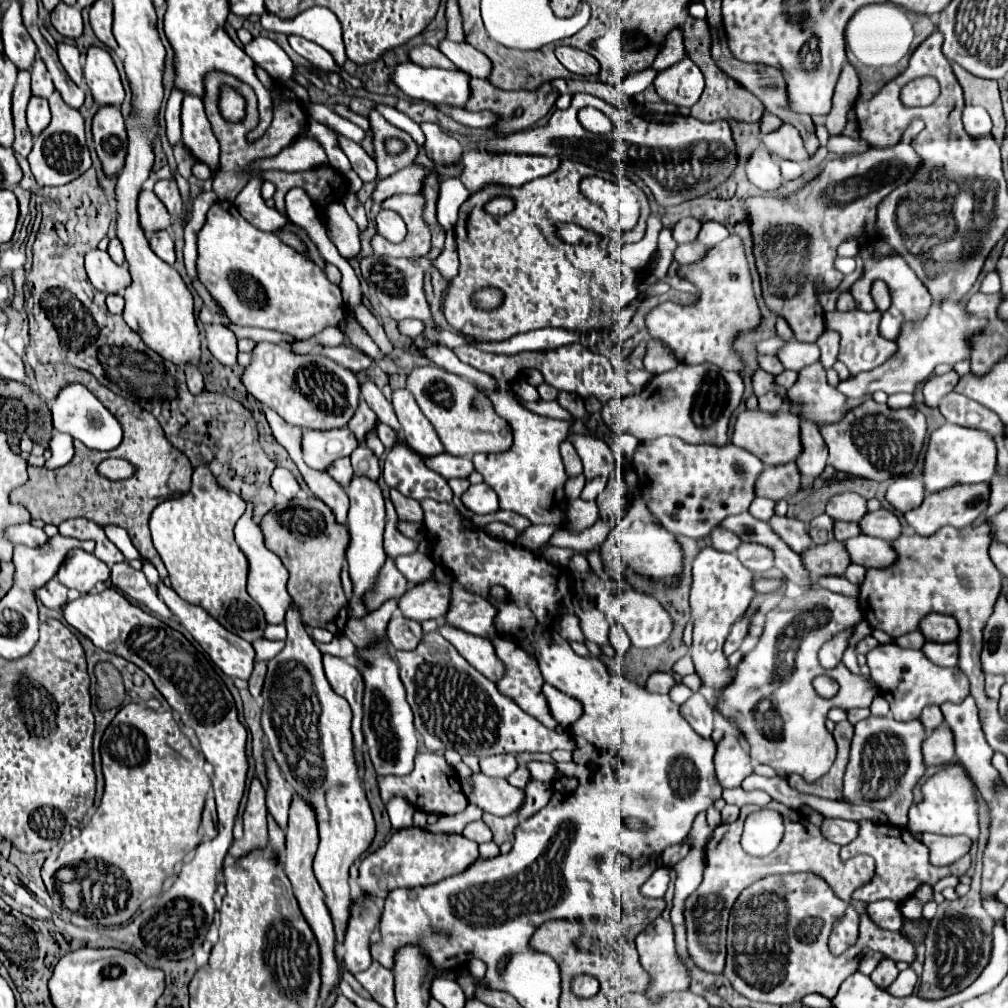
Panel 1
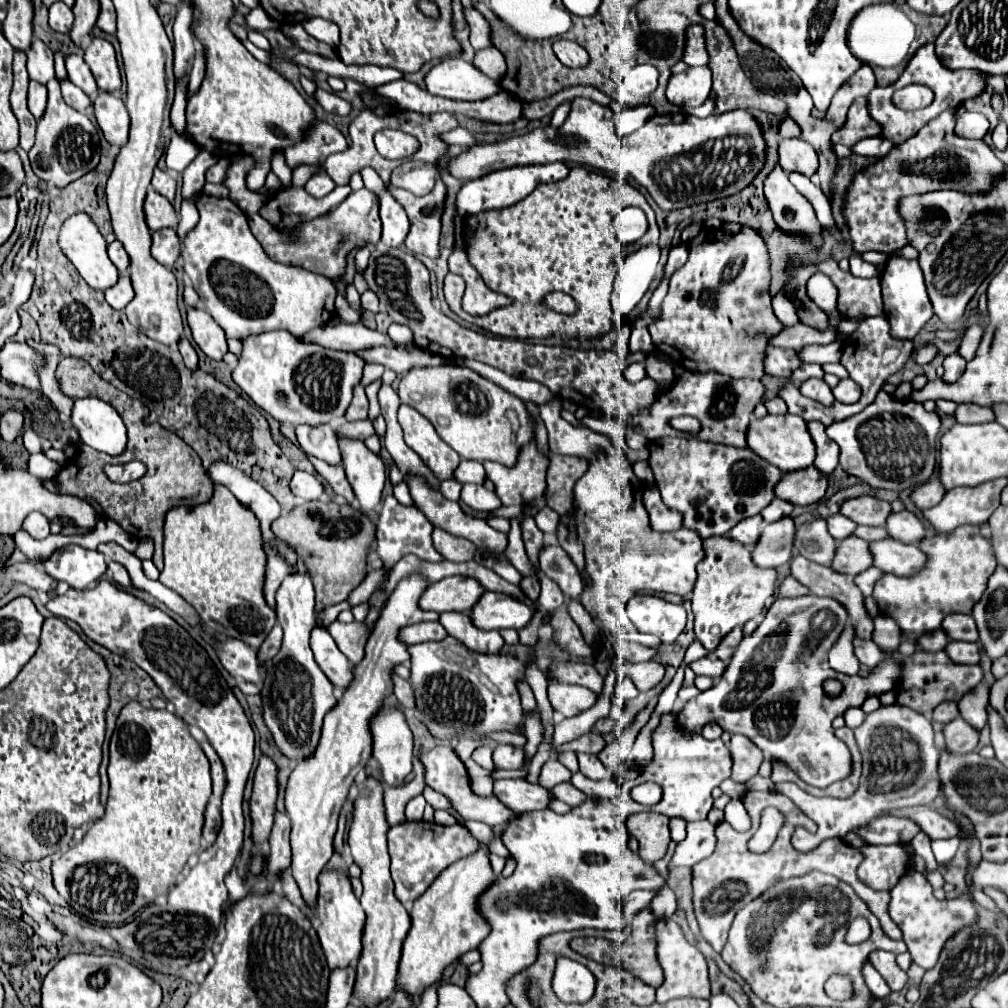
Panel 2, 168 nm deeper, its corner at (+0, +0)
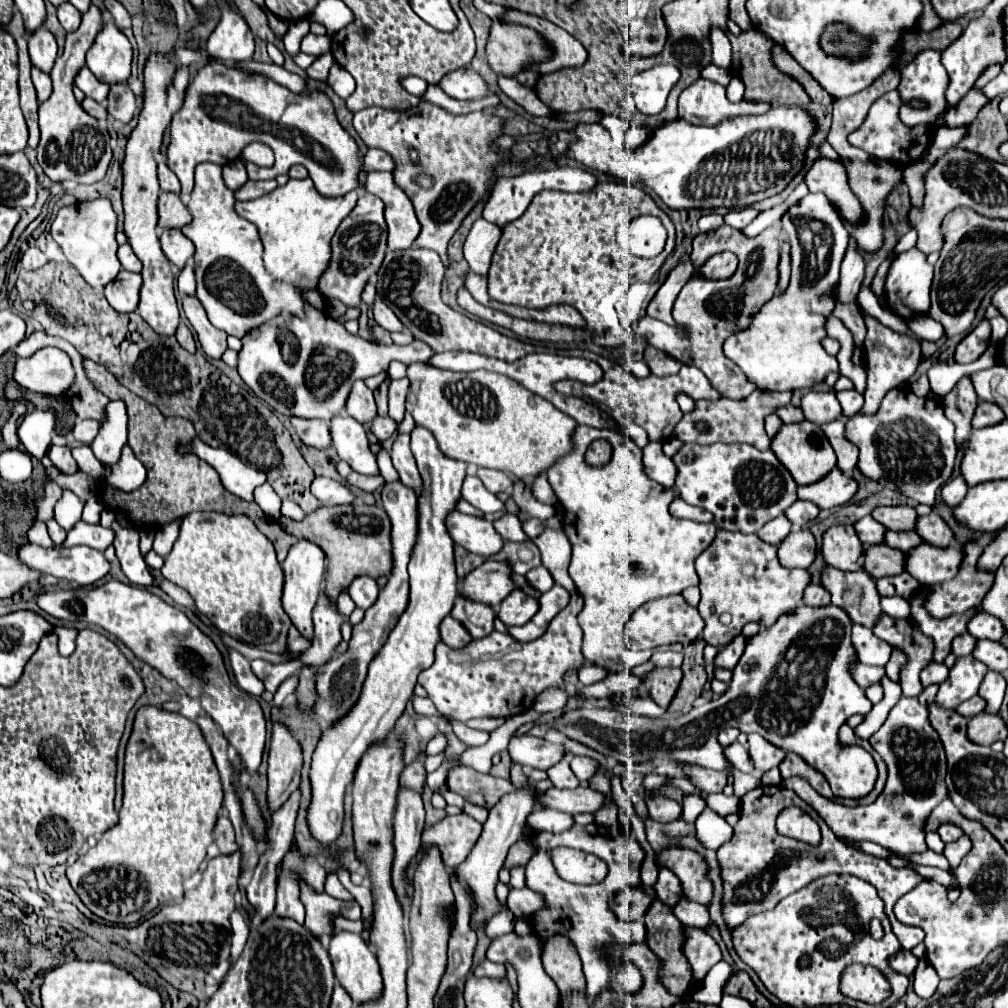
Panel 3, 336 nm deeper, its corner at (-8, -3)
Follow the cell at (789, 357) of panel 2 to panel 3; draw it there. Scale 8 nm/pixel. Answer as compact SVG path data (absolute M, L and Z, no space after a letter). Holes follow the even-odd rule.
M808 193L800 203L792 205L782 215L782 227L788 235L790 243L790 257L792 257L792 279L784 293L776 293L768 305L756 313L756 319L752 321L750 329L738 331L724 343L724 353L728 359L732 359L750 381L756 383L758 389L768 391L794 391L794 389L810 389L816 383L820 383L828 373L840 373L836 357L828 355L820 339L826 337L824 333L824 321L832 313L832 297L828 297L832 285L838 283L840 277L840 263L846 253L850 235L844 229L836 209L828 201L824 193Z

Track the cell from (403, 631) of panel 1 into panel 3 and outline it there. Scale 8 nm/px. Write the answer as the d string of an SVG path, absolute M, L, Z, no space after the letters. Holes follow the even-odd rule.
M446 617L442 623L440 623L440 641L446 643L448 647L452 649L460 649L464 647L466 643L472 641L472 637L468 637L468 631L452 617Z

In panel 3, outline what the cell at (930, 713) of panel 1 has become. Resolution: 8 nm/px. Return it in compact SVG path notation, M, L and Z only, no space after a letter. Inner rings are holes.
M978 695L956 707L956 713L960 713L962 717L974 717L974 715L978 715L982 711L984 711L984 701L980 701Z

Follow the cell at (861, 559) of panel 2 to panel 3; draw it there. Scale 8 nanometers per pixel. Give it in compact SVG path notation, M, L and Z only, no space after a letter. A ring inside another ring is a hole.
M884 543L872 545L864 551L864 565L862 567L874 579L898 575L904 571L904 553L898 549L892 549Z

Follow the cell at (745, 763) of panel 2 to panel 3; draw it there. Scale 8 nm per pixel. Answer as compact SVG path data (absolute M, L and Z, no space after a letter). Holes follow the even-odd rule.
M756 733L748 735L748 753L754 767L762 773L770 771L772 767L778 767L786 755L782 749L776 749L776 745L768 745L768 741L764 741L764 737Z

